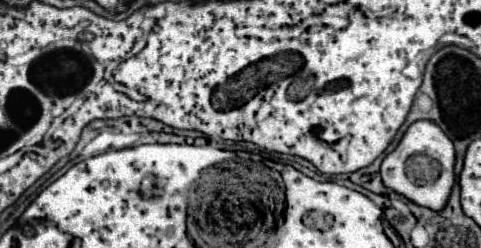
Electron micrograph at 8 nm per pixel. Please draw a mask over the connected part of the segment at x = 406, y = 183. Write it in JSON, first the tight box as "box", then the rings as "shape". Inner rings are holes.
{"box":[380,120,454,210],"shape":[[[416,120],[408,126],[396,150],[386,154],[380,164],[380,174],[384,186],[402,194],[418,206],[430,210],[442,208],[446,204],[450,190],[454,186],[454,144],[432,120]]]}

